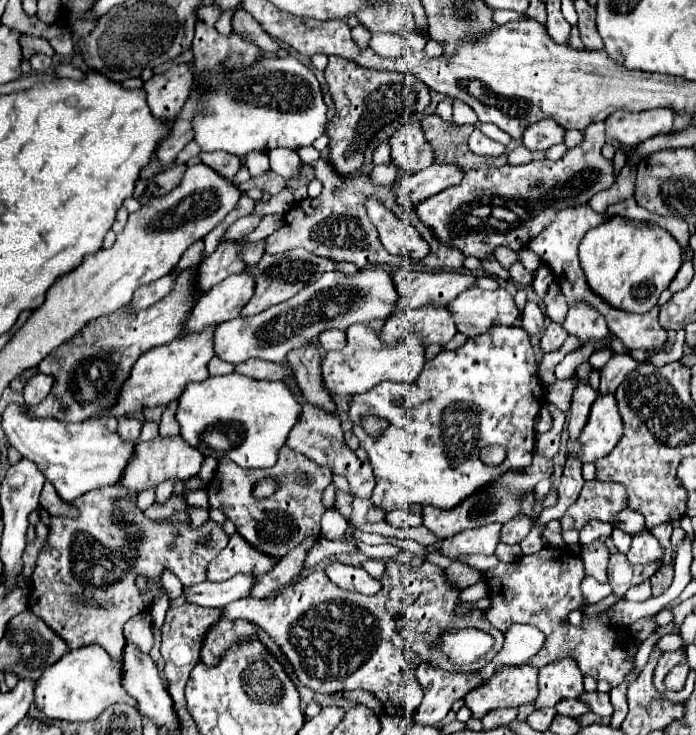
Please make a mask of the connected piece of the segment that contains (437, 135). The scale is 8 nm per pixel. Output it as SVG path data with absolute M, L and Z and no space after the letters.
M437 113L423 117L421 125L425 129L427 141L435 149L437 163L455 163L455 165L461 165L461 169L465 171L477 169L477 167L493 167L493 165L503 167L507 163L507 155L501 155L495 159L495 157L475 155L469 149L467 139L473 133L473 125L447 123Z

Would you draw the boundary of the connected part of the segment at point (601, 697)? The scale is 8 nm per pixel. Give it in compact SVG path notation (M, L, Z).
M595 691L595 693L583 693L579 699L585 705L589 705L589 709L593 713L597 713L599 717L611 717L613 715L613 705L609 701L609 693L599 693L599 691Z

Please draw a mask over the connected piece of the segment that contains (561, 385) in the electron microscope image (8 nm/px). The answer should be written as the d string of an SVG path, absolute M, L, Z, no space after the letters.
M573 373L569 379L561 379L561 381L553 383L551 387L547 387L547 401L551 401L553 405L557 405L561 411L567 413L577 383L579 383L577 373Z

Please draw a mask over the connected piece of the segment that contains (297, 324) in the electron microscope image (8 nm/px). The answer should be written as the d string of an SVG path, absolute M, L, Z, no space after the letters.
M365 267L353 275L339 271L325 273L319 281L301 289L295 297L281 305L273 305L251 317L225 321L215 329L215 353L223 361L243 363L259 357L267 361L285 361L289 351L309 345L325 329L345 331L355 323L371 323L387 319L399 301L399 293L391 275L383 267Z

